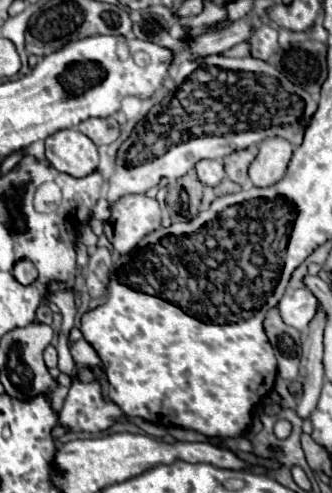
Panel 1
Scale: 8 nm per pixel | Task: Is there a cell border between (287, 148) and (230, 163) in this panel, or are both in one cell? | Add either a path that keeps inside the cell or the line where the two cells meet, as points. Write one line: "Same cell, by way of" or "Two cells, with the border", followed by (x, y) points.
Two cells, with the border (250, 183), (250, 178), (248, 178), (248, 168), (251, 166), (251, 163), (255, 160), (255, 157), (257, 157), (258, 155), (258, 144)

